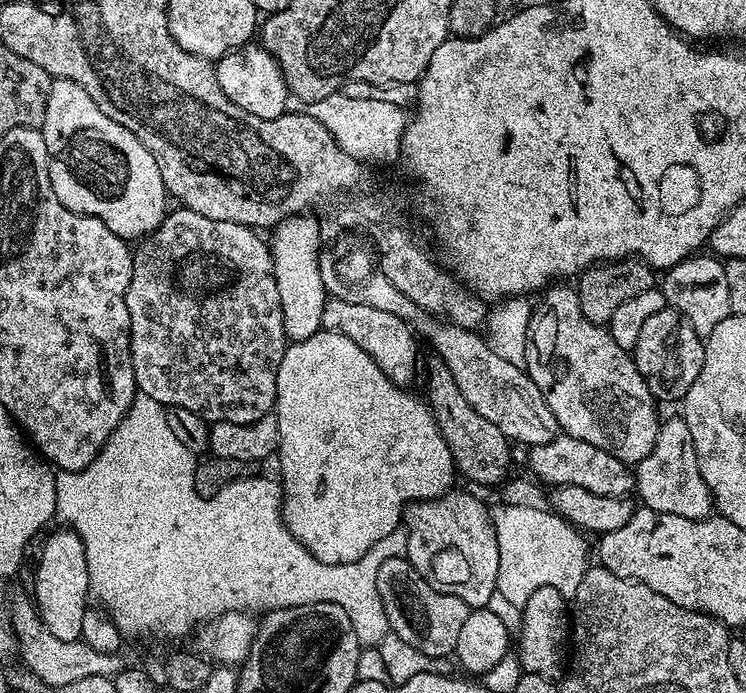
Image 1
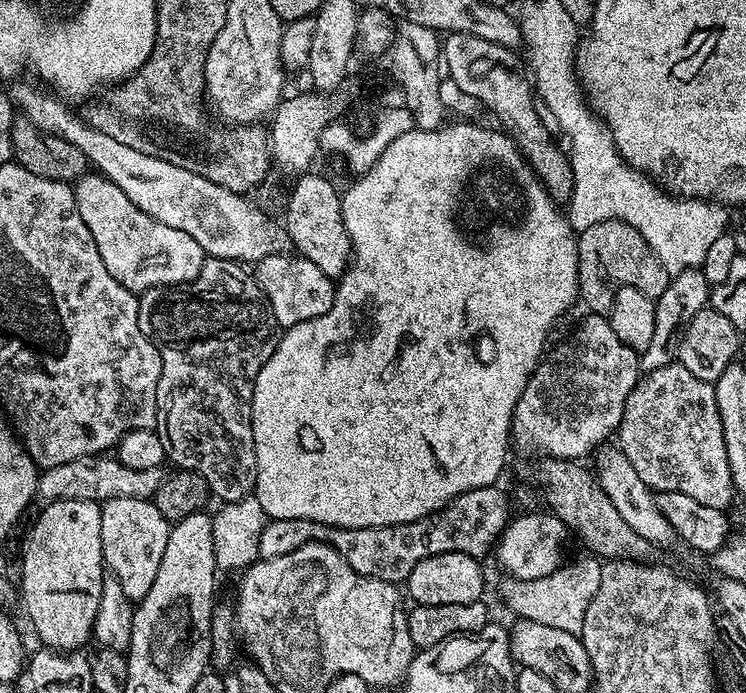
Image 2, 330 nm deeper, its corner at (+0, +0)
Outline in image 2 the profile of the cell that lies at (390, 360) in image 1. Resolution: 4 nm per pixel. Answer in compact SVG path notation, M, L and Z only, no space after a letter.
M266 256L254 264L254 270L256 284L264 291L272 317L281 329L287 330L302 322L310 322L310 318L318 318L330 310L334 291L333 277L322 274L322 270L318 270L318 266L314 266L314 262L304 256Z

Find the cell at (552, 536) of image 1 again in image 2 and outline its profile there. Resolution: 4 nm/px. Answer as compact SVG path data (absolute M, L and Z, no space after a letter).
M585 557L568 570L557 570L550 576L543 576L540 579L505 577L505 581L500 586L503 602L519 619L540 622L542 625L557 627L558 630L579 636L582 624L585 622L586 610L589 609L590 602L598 592L603 568L603 563L597 557Z

